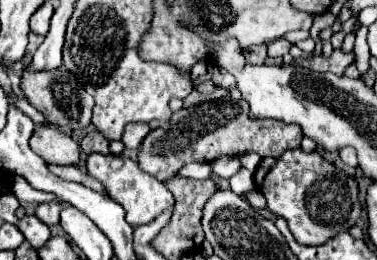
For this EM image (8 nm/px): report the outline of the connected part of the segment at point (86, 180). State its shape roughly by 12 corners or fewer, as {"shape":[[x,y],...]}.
{"shape":[[55,166],[51,170],[63,180],[85,184],[107,196],[105,186],[79,166]]}

